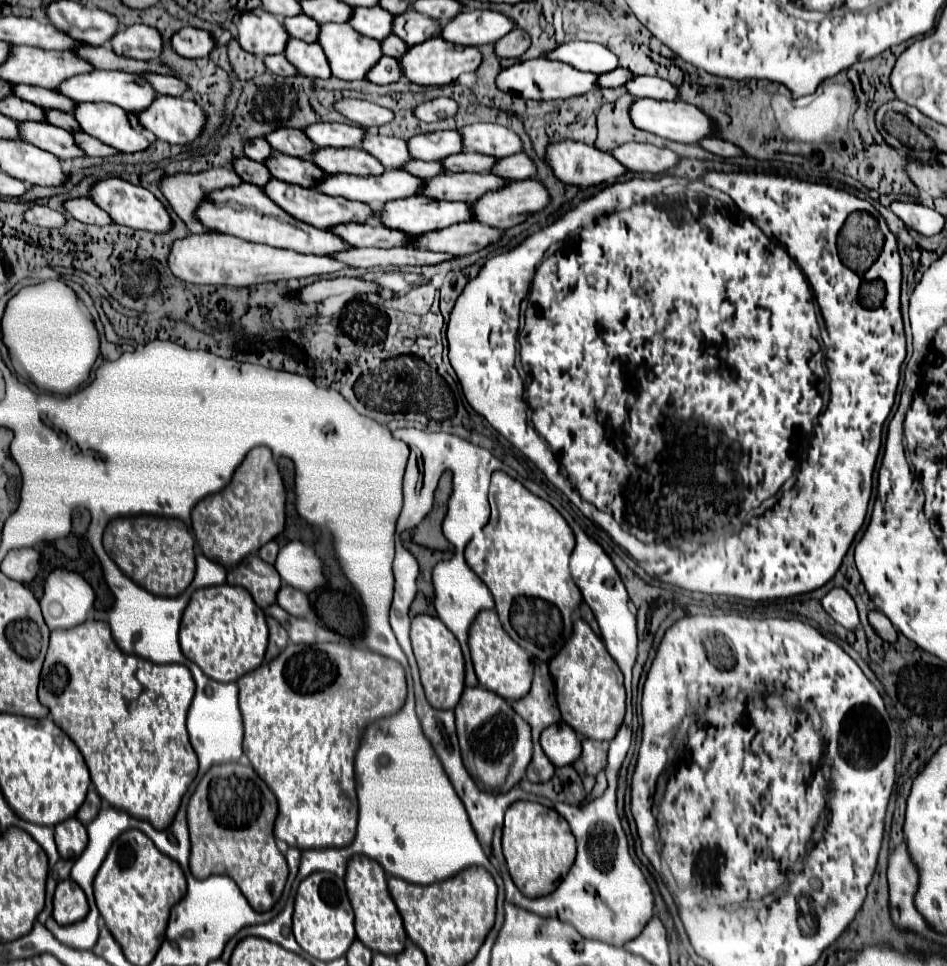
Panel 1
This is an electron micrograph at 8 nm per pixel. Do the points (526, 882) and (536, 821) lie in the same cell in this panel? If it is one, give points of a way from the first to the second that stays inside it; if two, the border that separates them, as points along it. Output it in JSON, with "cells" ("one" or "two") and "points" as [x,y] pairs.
{"cells":"one","points":[[535,852]]}

